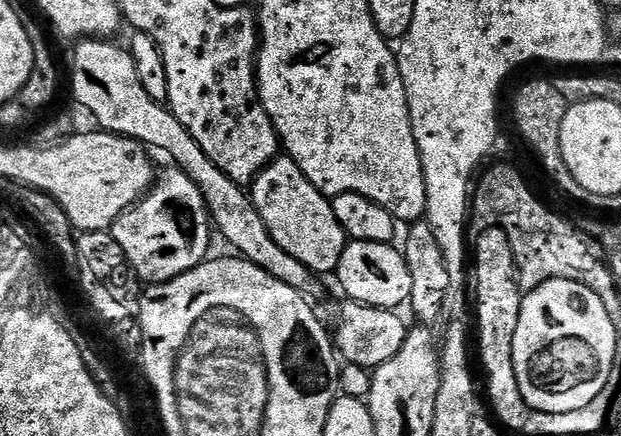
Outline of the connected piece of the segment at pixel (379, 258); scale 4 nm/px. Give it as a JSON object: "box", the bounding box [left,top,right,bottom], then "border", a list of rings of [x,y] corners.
{"box":[335,241,411,309],"border":[[[349,241],[345,244],[345,252],[339,261],[335,279],[341,282],[348,298],[364,307],[384,307],[397,309],[408,304],[411,293],[411,273],[407,269],[407,261],[396,246],[388,243],[358,243]]]}

